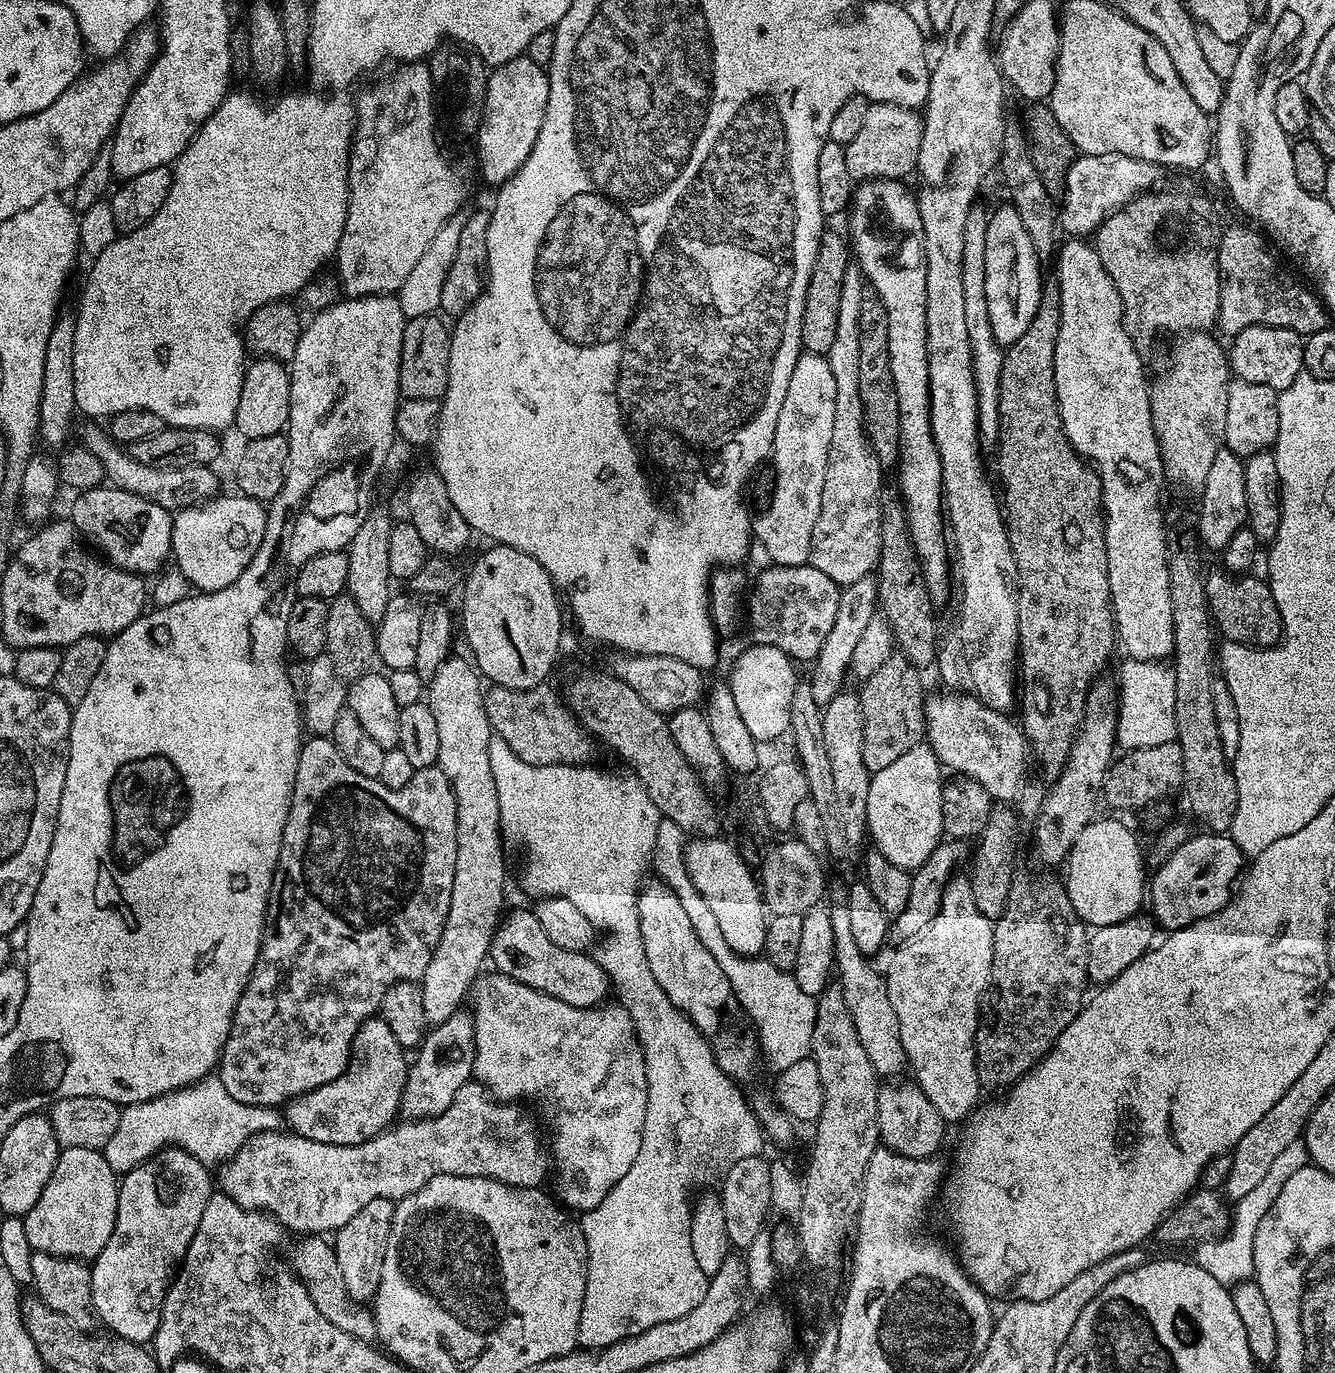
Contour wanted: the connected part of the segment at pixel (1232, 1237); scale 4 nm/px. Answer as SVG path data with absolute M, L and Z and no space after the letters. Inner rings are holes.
M1299 1140L1286 1146L1278 1154L1277 1160L1270 1165L1269 1172L1265 1173L1265 1177L1262 1178L1257 1188L1250 1190L1246 1198L1235 1203L1225 1236L1217 1237L1216 1240L1201 1241L1195 1247L1197 1248L1196 1256L1194 1256L1195 1263L1207 1273L1212 1274L1214 1278L1218 1278L1218 1282L1222 1282L1225 1286L1233 1286L1242 1283L1243 1280L1251 1279L1254 1274L1254 1236L1257 1234L1263 1215L1270 1210L1270 1206L1274 1206L1279 1191L1286 1184L1286 1179L1295 1174L1297 1170L1309 1167L1309 1164L1308 1149L1303 1141Z

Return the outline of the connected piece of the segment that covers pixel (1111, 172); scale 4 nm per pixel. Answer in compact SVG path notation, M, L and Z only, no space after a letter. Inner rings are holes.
M1122 154L1077 155L1064 179L1064 194L1058 208L1058 224L1072 238L1088 238L1100 223L1136 196L1151 192L1160 180L1161 165L1149 160L1130 158Z

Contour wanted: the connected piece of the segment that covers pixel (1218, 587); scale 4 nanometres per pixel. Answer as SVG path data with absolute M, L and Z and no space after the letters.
M1227 571L1212 572L1202 580L1204 594L1208 599L1208 613L1217 633L1224 635L1225 641L1233 644L1247 644L1258 648L1273 648L1279 644L1284 627L1280 621L1280 611L1272 597L1267 583L1256 574L1236 575Z

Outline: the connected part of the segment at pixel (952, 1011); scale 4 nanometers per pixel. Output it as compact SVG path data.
M953 875L952 880L944 888L940 909L938 910L938 914L934 914L930 926L926 926L914 939L903 941L899 946L896 946L896 949L889 954L884 968L882 964L882 975L886 982L886 994L890 994L890 1006L894 1006L894 1014L898 1018L900 1041L904 1047L904 1058L907 1067L910 1069L910 1072L912 1068L913 1074L916 1075L916 1078L914 1078L915 1083L919 1085L921 1091L926 1094L926 1098L934 1104L934 1109L938 1110L938 1114L946 1122L952 1122L952 1120L960 1120L959 1122L967 1121L968 1117L976 1111L978 1105L981 1103L980 1095L982 1095L982 1089L980 1087L980 1079L978 1078L978 1066L976 1065L976 1029L980 1027L980 1021L982 1019L980 999L983 996L985 999L986 993L990 988L992 955L994 954L993 921L987 920L983 914L979 913L978 906L974 906L974 894L970 890L970 879L967 875L960 875Z

